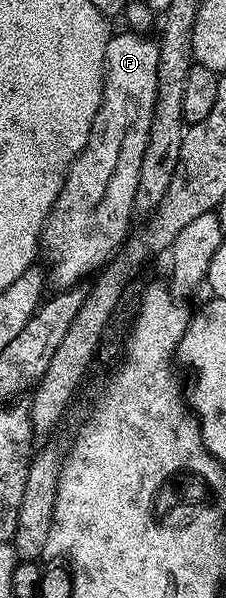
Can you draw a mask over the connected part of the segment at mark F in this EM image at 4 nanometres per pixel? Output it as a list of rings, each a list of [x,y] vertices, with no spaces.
[[[123,31],[113,32],[106,43],[104,60],[104,90],[102,103],[92,120],[92,130],[86,147],[72,160],[68,172],[64,174],[64,186],[50,215],[44,221],[39,244],[48,248],[48,261],[52,264],[50,281],[63,291],[81,284],[87,273],[93,274],[112,260],[123,246],[133,228],[132,204],[134,190],[138,188],[138,167],[142,167],[142,155],[146,151],[146,139],[150,139],[150,127],[154,119],[154,107],[158,99],[158,55],[159,44],[151,36]]]

